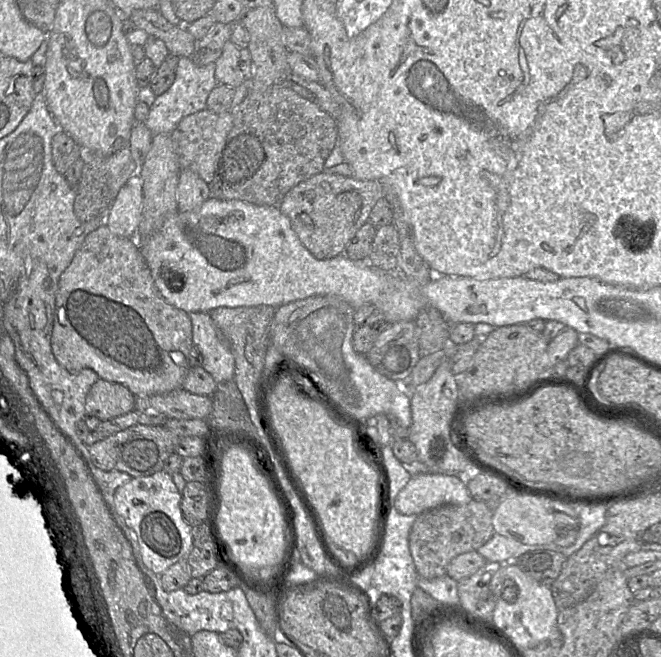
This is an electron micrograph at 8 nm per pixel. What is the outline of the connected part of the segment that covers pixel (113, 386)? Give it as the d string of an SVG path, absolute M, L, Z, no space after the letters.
M98 379L89 390L85 410L86 416L95 416L106 421L135 409L135 396L119 383Z

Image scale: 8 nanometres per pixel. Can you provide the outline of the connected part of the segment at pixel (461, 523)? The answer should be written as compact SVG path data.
M479 500L464 505L442 505L418 515L409 535L410 552L418 576L425 579L443 576L456 556L477 551L486 544L495 533L492 515L486 502Z

